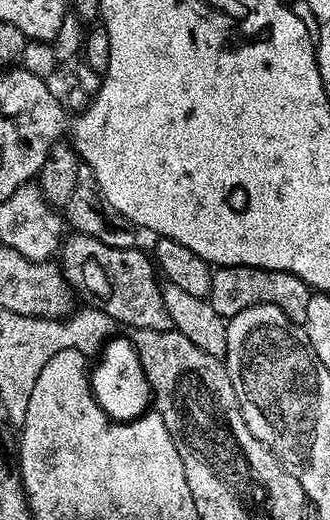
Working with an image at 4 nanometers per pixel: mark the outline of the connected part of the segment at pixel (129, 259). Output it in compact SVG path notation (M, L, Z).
M71 232L60 246L62 274L70 282L71 289L77 291L81 296L83 293L90 300L87 302L101 307L105 313L112 315L112 319L118 322L119 326L126 327L126 325L130 325L131 330L151 329L152 331L164 331L171 328L172 324L168 315L168 307L164 307L164 295L162 294L160 277L156 272L155 262L147 254L146 258L140 250L141 248L138 247L133 249L108 247L104 243L100 243L100 239L92 239L83 233Z

